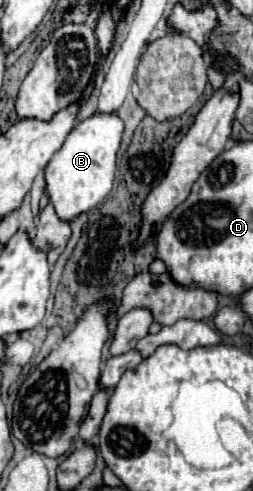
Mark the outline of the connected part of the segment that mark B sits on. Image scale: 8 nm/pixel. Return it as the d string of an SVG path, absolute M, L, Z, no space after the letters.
M97 111L91 117L77 123L77 127L69 133L61 151L53 155L53 159L45 169L45 181L51 203L61 219L71 221L79 213L99 205L111 193L123 129L125 125L115 111L113 113Z

